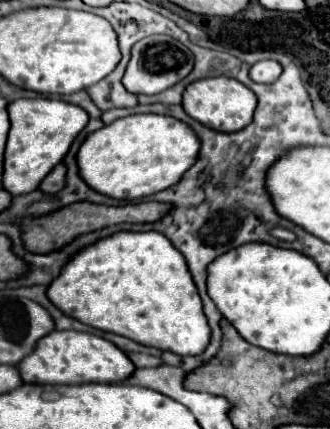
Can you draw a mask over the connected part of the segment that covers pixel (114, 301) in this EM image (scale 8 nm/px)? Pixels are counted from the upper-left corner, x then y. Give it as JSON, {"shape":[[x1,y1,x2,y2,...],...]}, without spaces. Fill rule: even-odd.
{"shape":[[121,230,81,248,47,286,47,298,83,324,179,356,201,354,209,344,207,318,185,258,155,230]]}

